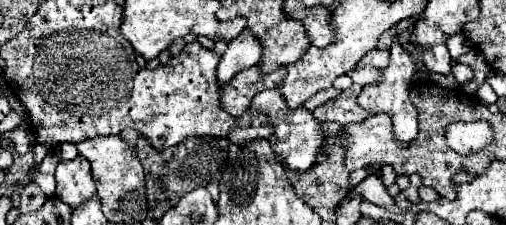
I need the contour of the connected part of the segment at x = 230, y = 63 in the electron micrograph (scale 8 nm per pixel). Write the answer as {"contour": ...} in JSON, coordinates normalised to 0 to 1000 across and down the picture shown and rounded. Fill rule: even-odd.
{"contour":[[[482,129],[466,173],[451,191],[451,218],[435,262],[435,289],[431,289],[435,378],[451,369],[470,316],[506,289],[518,262],[518,227],[522,209],[514,173],[494,129]]]}

